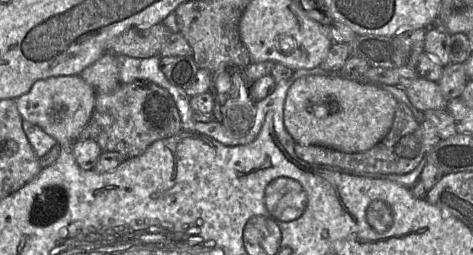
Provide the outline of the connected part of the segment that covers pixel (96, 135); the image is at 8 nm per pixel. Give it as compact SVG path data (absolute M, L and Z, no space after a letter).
M136 80L121 83L111 93L96 93L87 129L102 152L114 151L132 158L142 154L155 141L179 133L182 122L174 98L166 89L149 81Z

